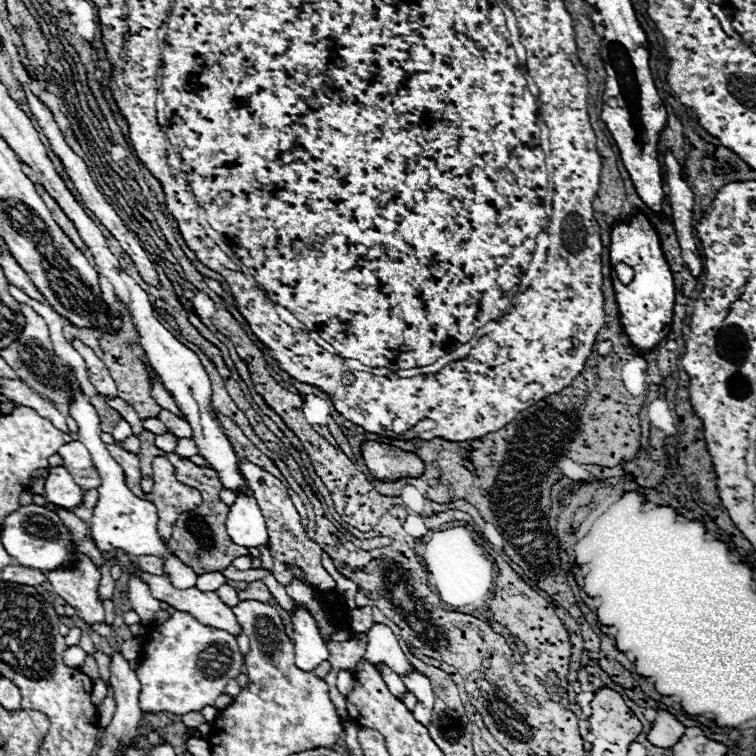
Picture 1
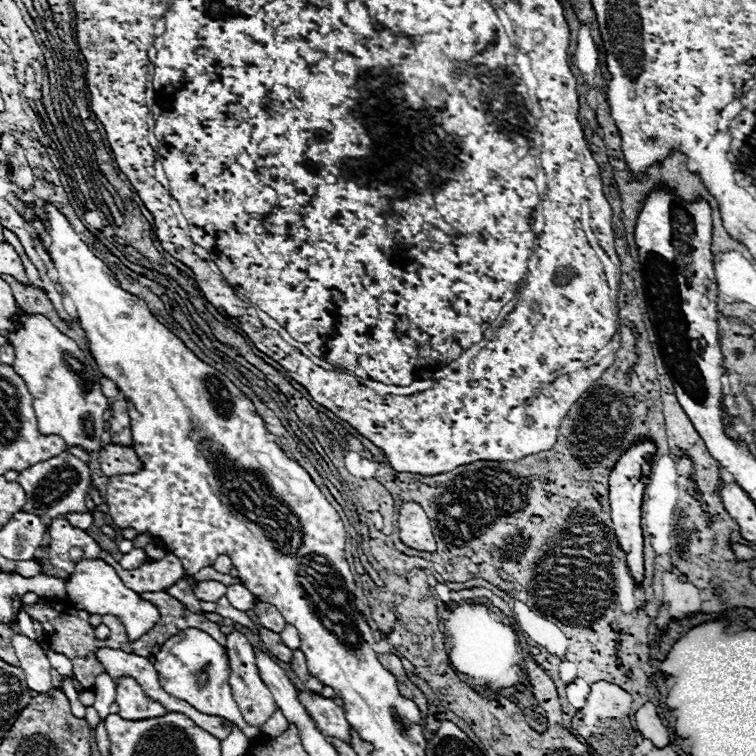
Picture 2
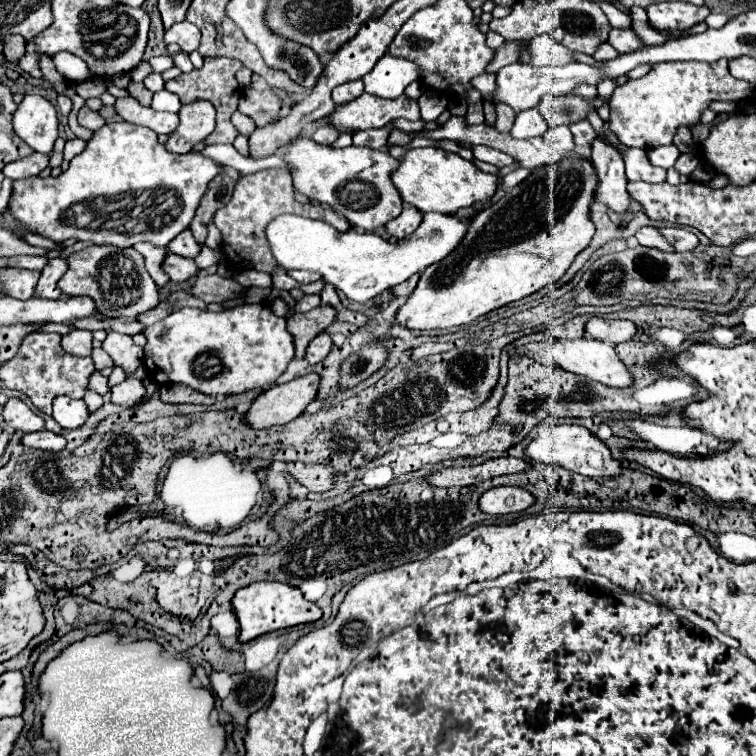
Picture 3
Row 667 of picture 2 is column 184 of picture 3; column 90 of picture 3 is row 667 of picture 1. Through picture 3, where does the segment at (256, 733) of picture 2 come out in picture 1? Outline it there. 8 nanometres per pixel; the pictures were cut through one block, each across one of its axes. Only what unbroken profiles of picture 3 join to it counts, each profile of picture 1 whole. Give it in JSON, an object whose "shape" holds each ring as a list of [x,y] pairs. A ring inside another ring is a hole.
{"shape":[[[174,612],[162,624],[150,624],[144,636],[146,640],[142,642],[142,656],[136,670],[142,684],[142,712],[170,712],[176,716],[200,712],[204,706],[214,706],[228,680],[242,672],[244,656],[236,644],[236,638],[220,628],[200,624],[186,612]]]}

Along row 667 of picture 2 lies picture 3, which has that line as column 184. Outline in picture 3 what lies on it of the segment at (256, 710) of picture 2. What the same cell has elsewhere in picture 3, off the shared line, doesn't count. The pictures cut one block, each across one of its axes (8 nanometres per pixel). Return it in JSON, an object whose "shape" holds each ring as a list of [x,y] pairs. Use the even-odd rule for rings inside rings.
{"shape":[[[184,230],[168,244],[168,252],[178,254],[178,256],[186,256],[186,258],[194,258],[200,252],[200,244],[194,240],[190,230]]]}

